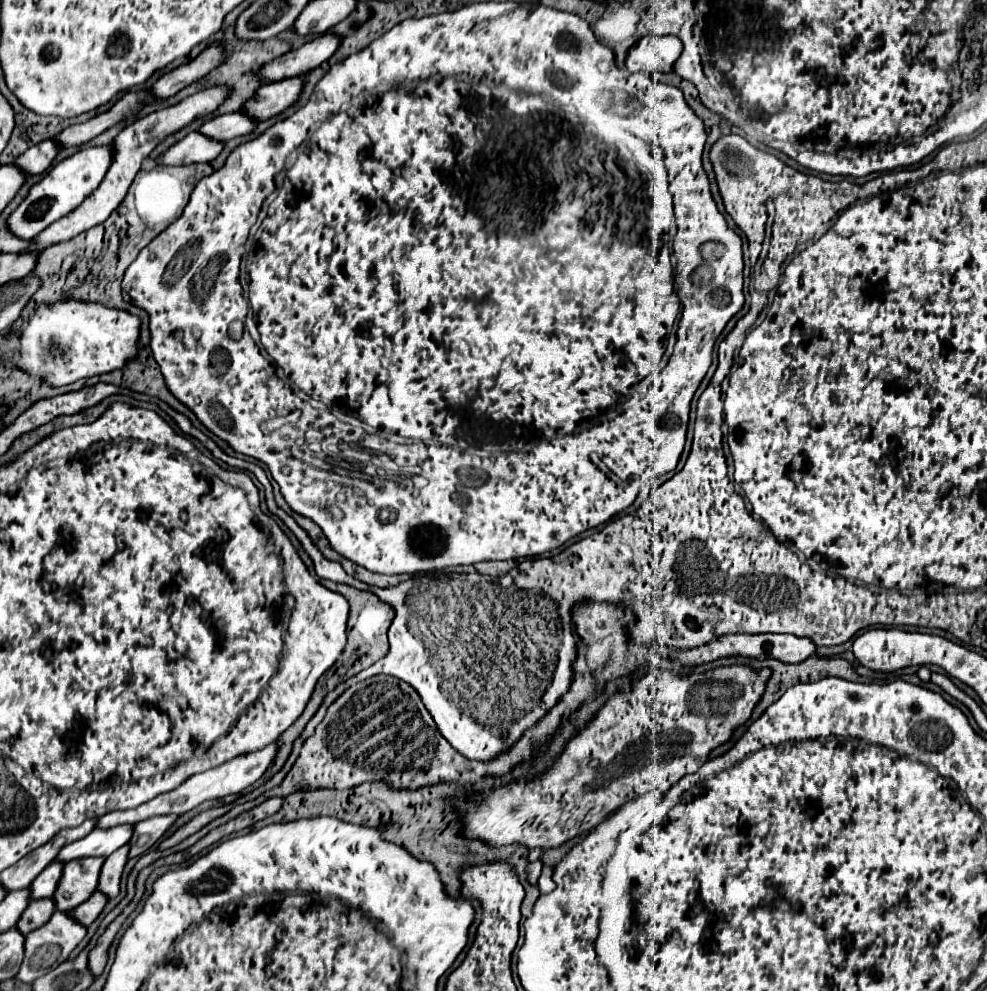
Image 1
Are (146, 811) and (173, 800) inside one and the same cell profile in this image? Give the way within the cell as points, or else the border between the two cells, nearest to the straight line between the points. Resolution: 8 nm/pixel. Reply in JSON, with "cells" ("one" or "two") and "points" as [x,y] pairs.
{"cells":"one","points":[[160,808]]}

